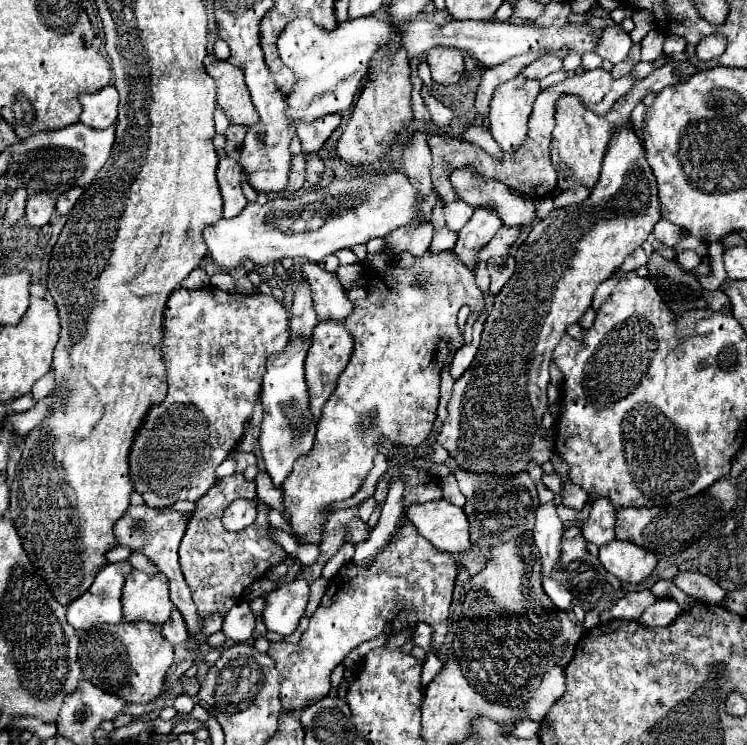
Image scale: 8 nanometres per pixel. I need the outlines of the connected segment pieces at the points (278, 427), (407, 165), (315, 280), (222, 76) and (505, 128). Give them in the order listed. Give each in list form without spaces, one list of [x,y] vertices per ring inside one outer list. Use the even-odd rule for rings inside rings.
[[[289,336],[289,344],[283,352],[279,354],[271,354],[267,358],[267,370],[263,376],[263,386],[261,386],[261,400],[263,400],[263,422],[261,422],[261,436],[259,436],[259,444],[263,450],[263,460],[265,460],[265,468],[267,474],[271,476],[275,486],[281,486],[283,480],[289,476],[289,472],[293,470],[295,460],[309,452],[309,448],[313,446],[313,438],[315,438],[315,424],[313,418],[309,414],[309,392],[307,392],[307,382],[305,382],[305,354],[307,354],[307,346],[305,342],[309,340],[299,340],[299,336]]]
[[[415,132],[411,134],[411,138],[407,140],[405,148],[403,148],[403,170],[407,172],[411,184],[423,194],[427,196],[431,190],[431,152],[427,146],[427,136],[423,132]]]
[[[303,264],[303,274],[313,290],[313,308],[317,320],[345,320],[353,304],[347,298],[337,274],[323,270],[319,264]]]
[[[213,62],[207,66],[211,78],[217,84],[217,104],[225,110],[231,124],[257,124],[259,114],[251,104],[251,96],[247,92],[247,84],[243,80],[241,68],[235,68],[229,62]]]
[[[517,76],[505,84],[501,84],[499,88],[495,88],[491,104],[489,104],[489,130],[495,138],[495,142],[505,150],[517,150],[525,138],[527,138],[527,120],[529,114],[533,110],[533,102],[537,98],[537,94],[541,92],[539,88],[539,80],[527,80],[525,76]]]

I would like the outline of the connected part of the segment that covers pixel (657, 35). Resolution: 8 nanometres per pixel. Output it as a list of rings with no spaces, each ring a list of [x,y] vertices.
[[[652,29],[641,41],[641,60],[643,62],[653,62],[659,58],[663,52],[665,35],[658,29]]]

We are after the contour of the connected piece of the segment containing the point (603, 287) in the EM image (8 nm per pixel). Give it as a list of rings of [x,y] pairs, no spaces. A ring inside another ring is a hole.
[[[619,276],[609,278],[609,280],[605,280],[603,284],[599,284],[599,288],[597,288],[597,292],[595,292],[595,298],[593,298],[593,308],[595,308],[595,310],[599,310],[601,302],[611,294],[611,290],[613,290],[615,284],[617,284],[617,280],[619,280]]]

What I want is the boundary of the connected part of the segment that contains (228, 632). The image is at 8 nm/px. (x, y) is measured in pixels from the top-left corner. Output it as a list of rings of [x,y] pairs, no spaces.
[[[239,602],[231,608],[223,622],[223,632],[233,642],[247,642],[255,630],[255,616],[249,608],[249,602]]]

